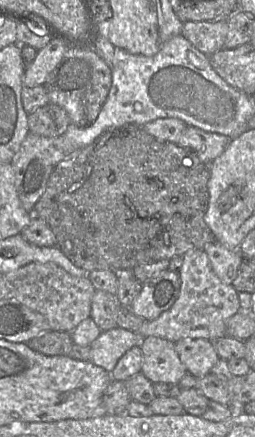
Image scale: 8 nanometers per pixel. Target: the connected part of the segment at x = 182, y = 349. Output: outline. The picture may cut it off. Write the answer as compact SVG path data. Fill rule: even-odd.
M186 338L174 344L187 373L195 377L212 373L213 366L220 359L214 343L210 340Z

